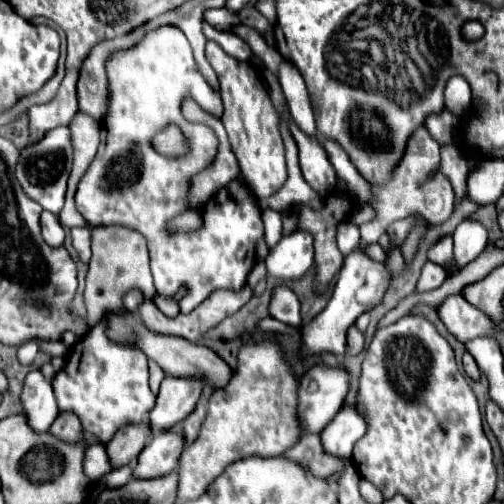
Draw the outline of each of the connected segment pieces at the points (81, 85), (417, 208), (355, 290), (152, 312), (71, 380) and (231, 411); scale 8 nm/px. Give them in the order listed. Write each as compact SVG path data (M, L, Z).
M115 39L97 43L89 55L83 61L79 81L77 81L77 101L79 109L101 121L105 117L107 101L105 101L105 87L107 87L107 75L105 75L105 59L111 53L111 47L117 49Z
M419 127L411 133L405 153L401 161L391 169L387 183L367 183L367 185L371 187L371 201L367 205L375 211L375 217L359 227L363 245L377 243L393 221L405 219L413 213L423 215L431 225L445 223L453 213L451 183L447 183L447 179L439 171L439 143L431 139L425 127Z
M353 251L345 257L345 263L339 271L339 279L337 285L333 289L333 295L327 303L327 307L307 325L301 327L301 345L299 345L299 357L313 357L313 355L321 355L321 353L333 353L337 357L343 357L345 353L345 335L347 329L355 323L355 319L365 313L371 311L371 307L375 307L383 295L387 293L391 275L385 269L383 263L375 263L371 259L367 259L361 251Z
M245 285L241 291L227 291L227 289L219 289L219 291L213 291L199 307L195 307L191 313L187 315L177 315L175 319L169 319L165 317L151 299L147 299L147 303L139 309L139 317L143 319L145 327L153 333L159 333L159 335L175 335L175 337L183 337L187 341L197 341L207 329L215 327L217 323L221 323L225 317L233 315L235 311L239 311L253 295L253 289L249 285Z
M105 317L75 343L73 351L77 351L77 345L81 355L77 355L79 359L67 359L63 369L53 377L53 393L61 413L75 413L83 431L95 435L101 443L107 443L119 427L147 419L147 411L155 405L155 395L149 389L147 355L135 345L131 347L109 339Z
M263 341L263 343L247 343L239 349L239 363L235 369L235 375L231 379L231 385L223 389L215 389L209 405L207 405L207 417L201 425L199 437L183 449L179 459L179 487L177 487L177 503L185 503L191 499L197 499L207 485L223 473L223 469L243 457L259 455L259 457L277 457L295 443L295 439L301 437L301 429L297 423L297 385L299 381L293 377L289 365L285 363L281 349L277 341Z

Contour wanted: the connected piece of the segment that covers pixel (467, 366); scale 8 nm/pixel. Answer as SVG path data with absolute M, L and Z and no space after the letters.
M465 351L465 355L463 355L463 369L465 369L465 373L467 373L473 381L477 381L477 379L481 377L481 371L479 371L475 359L473 359L471 353L467 353L467 351Z

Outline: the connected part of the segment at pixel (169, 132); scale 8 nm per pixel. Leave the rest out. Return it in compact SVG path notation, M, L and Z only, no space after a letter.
M167 125L163 129L163 133L155 135L153 145L159 153L169 155L169 157L183 157L183 153L189 149L187 139L185 139L185 135L181 133L181 129L177 125Z

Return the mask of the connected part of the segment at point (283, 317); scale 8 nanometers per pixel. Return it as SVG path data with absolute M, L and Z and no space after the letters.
M277 287L273 291L269 313L273 319L279 319L289 327L301 327L299 301L297 301L297 295L289 287Z

